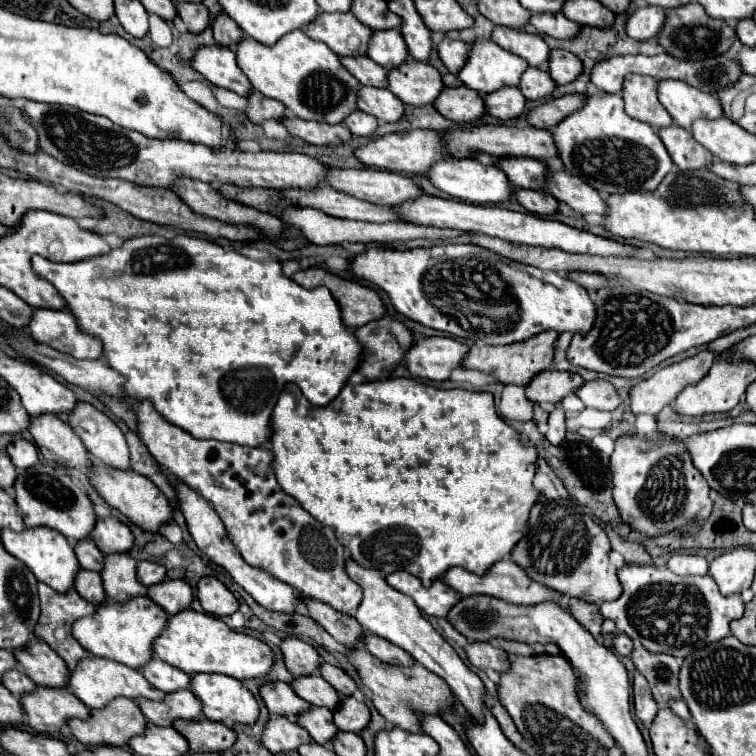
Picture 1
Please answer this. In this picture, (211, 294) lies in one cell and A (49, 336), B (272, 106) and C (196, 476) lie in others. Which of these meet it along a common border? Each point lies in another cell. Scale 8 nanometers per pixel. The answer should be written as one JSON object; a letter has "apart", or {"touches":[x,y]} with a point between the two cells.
{"A":{"touches":[86,333]},"B":"apart","C":{"touches":[190,432]}}

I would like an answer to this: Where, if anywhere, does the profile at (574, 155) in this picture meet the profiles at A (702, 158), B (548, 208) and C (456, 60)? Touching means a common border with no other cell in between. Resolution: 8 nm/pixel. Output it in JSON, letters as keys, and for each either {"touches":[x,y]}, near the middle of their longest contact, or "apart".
{"A":{"touches":[666,149]},"B":"apart","C":"apart"}

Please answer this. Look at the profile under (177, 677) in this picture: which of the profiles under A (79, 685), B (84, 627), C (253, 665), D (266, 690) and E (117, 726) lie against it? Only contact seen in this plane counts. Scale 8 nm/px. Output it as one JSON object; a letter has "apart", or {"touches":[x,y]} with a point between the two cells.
{"A":{"touches":[151,683]},"B":{"touches":[147,663]},"C":{"touches":[172,666]},"D":"apart","E":"apart"}

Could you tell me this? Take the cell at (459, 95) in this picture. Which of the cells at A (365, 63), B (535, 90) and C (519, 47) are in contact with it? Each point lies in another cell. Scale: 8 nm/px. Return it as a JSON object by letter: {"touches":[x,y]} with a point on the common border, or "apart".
{"A":"apart","B":"apart","C":"apart"}

